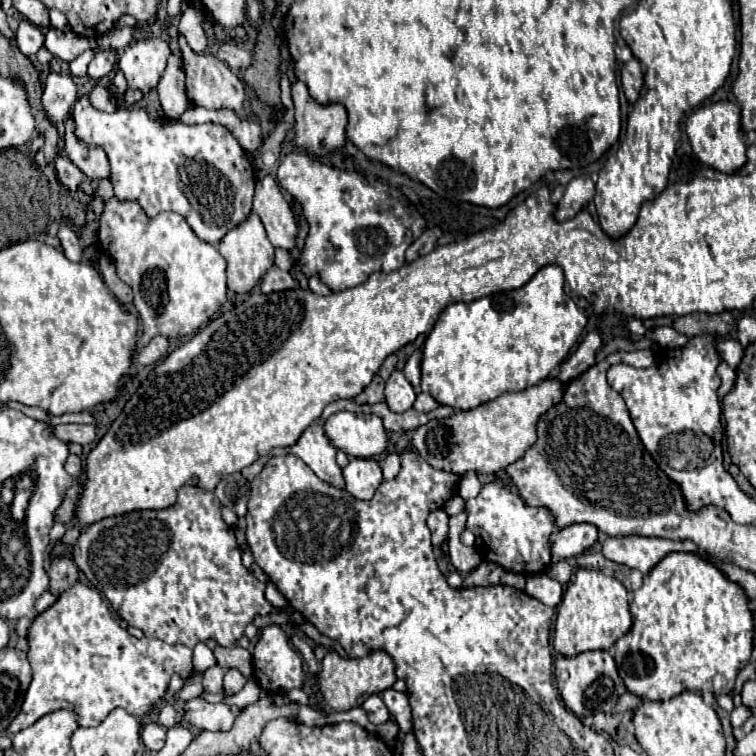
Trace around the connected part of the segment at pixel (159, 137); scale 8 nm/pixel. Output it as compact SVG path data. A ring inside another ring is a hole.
M81 97L75 103L71 115L77 125L75 131L77 137L87 141L89 145L99 145L105 149L111 163L111 181L117 199L139 201L149 217L155 217L161 211L175 211L185 217L185 221L197 233L199 239L211 245L217 245L227 231L231 231L249 217L255 173L245 151L239 147L237 139L225 127L213 123L205 125L173 123L169 127L163 127L161 119L151 121L143 109L133 111L117 109L115 113L97 111L89 103L89 97Z

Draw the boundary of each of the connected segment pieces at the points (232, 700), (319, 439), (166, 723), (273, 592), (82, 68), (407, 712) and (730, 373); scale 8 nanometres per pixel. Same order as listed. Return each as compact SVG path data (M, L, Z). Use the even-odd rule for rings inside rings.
M247 683L239 693L233 693L233 695L225 695L223 703L227 703L229 707L231 705L237 705L237 707L245 707L245 705L251 705L259 699L259 685L257 683Z
M319 421L311 423L303 435L299 437L299 441L291 447L279 447L273 449L269 457L273 455L287 455L287 453L295 453L297 457L301 457L311 471L323 479L325 483L331 483L335 487L345 487L345 479L341 475L341 467L335 463L335 449L329 445L329 439L323 433L323 427Z
M167 703L161 711L159 711L159 725L163 727L173 727L177 725L177 709L173 703Z
M267 583L267 591L265 591L265 595L267 595L267 599L269 599L275 607L289 607L287 601L285 601L285 597L277 591L277 587L275 587L273 583Z
M85 51L83 55L79 55L75 61L69 63L69 71L73 77L85 77L85 71L87 71L87 65L93 57L93 51Z
M387 689L387 691L383 691L381 697L383 697L391 717L401 727L401 731L409 733L413 729L413 723L411 723L411 707L409 707L409 701L407 701L407 695L399 693L395 689Z
M721 361L717 367L717 374L721 379L718 395L719 399L722 400L723 397L725 397L725 395L727 395L727 393L733 388L736 379L736 371L730 369L725 361Z

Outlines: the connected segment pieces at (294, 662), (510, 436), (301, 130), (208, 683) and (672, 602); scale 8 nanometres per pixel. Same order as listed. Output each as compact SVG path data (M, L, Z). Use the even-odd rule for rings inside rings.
M269 625L261 631L253 661L259 685L271 693L289 691L305 683L301 655L279 625Z
M549 379L525 391L501 395L499 399L483 403L471 411L457 411L449 419L427 421L425 425L415 429L411 443L415 445L417 453L435 469L451 471L455 475L463 475L469 469L497 473L515 463L525 453L525 449L535 443L535 425L539 421L539 415L559 403L563 391L563 383Z
M299 81L293 83L291 95L293 95L293 103L295 103L295 139L293 139L295 147L303 147L317 155L323 155L323 153L329 153L329 151L345 145L347 111L341 103L329 103L329 105L317 103L315 99L311 99L307 87Z
M211 667L203 673L203 689L206 692L217 694L223 691L223 677L225 671L221 667Z
M669 553L665 559L661 559L661 561L657 563L657 567L655 567L649 575L643 577L643 587L639 587L639 589L635 591L633 601L631 601L631 615L633 615L633 627L629 629L629 633L625 633L625 635L615 643L615 663L617 663L619 675L621 675L621 679L623 679L627 691L633 693L633 695L637 695L639 699L663 701L663 699L671 699L671 697L675 697L675 695L679 695L679 693L683 693L683 691L701 691L701 693L705 693L705 691L711 691L711 689L713 689L711 681L713 681L713 677L715 677L717 673L721 673L721 675L725 677L725 681L727 681L721 691L723 691L723 693L731 693L731 689L733 689L733 685L735 685L735 679L737 679L737 673L749 663L751 649L753 649L753 643L751 643L751 641L753 641L753 633L755 633L755 631L753 631L753 615L751 615L749 607L747 607L745 591L743 591L737 583L729 581L713 563L701 559L701 557L693 555L693 553Z

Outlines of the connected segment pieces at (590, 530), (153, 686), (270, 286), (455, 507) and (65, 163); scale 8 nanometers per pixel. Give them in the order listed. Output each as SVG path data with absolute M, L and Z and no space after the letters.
M589 523L569 525L551 537L551 563L581 555L597 541L597 527Z
M75 583L73 587L69 587L47 611L43 611L29 627L27 641L29 641L27 657L33 667L33 681L25 693L21 711L11 721L11 727L7 727L7 733L19 733L25 727L33 725L37 719L41 719L43 715L57 709L73 711L81 727L99 725L115 707L121 707L127 713L141 717L163 701L171 675L189 673L189 679L195 675L193 649L187 649L185 645L167 645L159 639L147 639L147 637L137 639L129 635L113 619L101 593L85 583Z
M271 267L263 281L261 281L261 291L263 293L275 293L275 291L287 291L295 287L295 277L289 271L281 271L279 267Z
M459 495L447 499L447 503L443 505L443 511L445 511L447 515L457 515L457 513L461 513L463 509L465 509L465 499L459 497Z
M57 155L55 167L57 167L59 181L61 181L69 191L75 191L75 189L79 187L79 183L85 179L85 175L79 171L79 167L75 167L75 163L71 163L71 159L67 159L65 155Z

